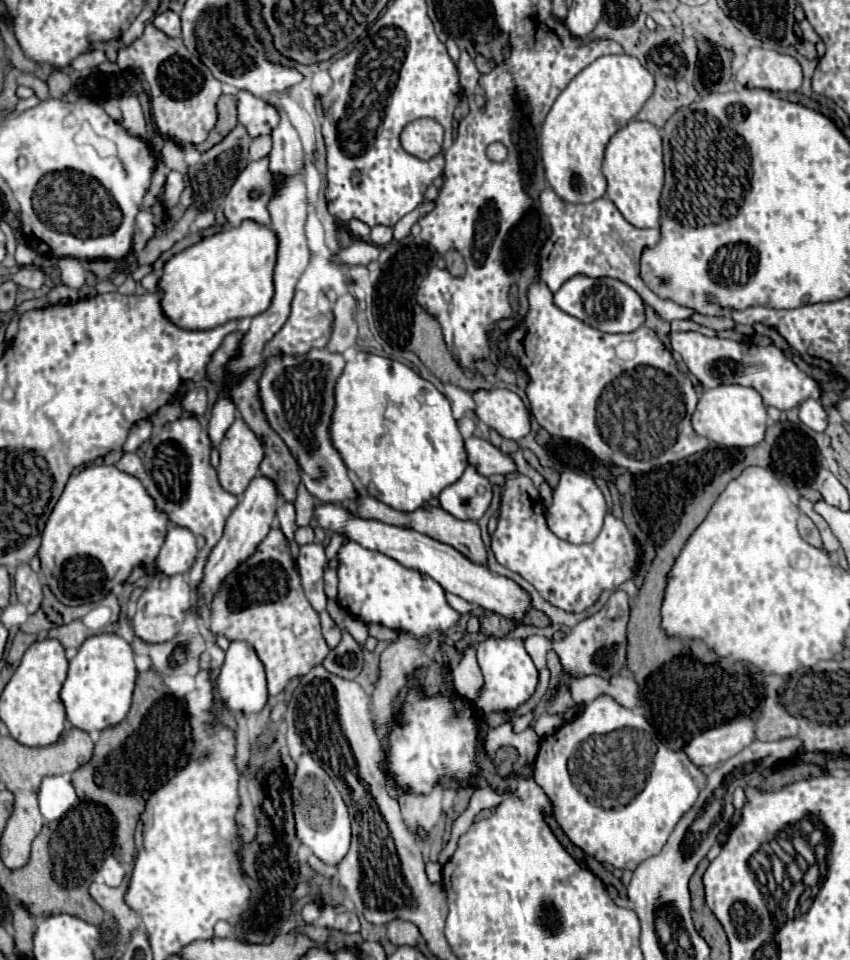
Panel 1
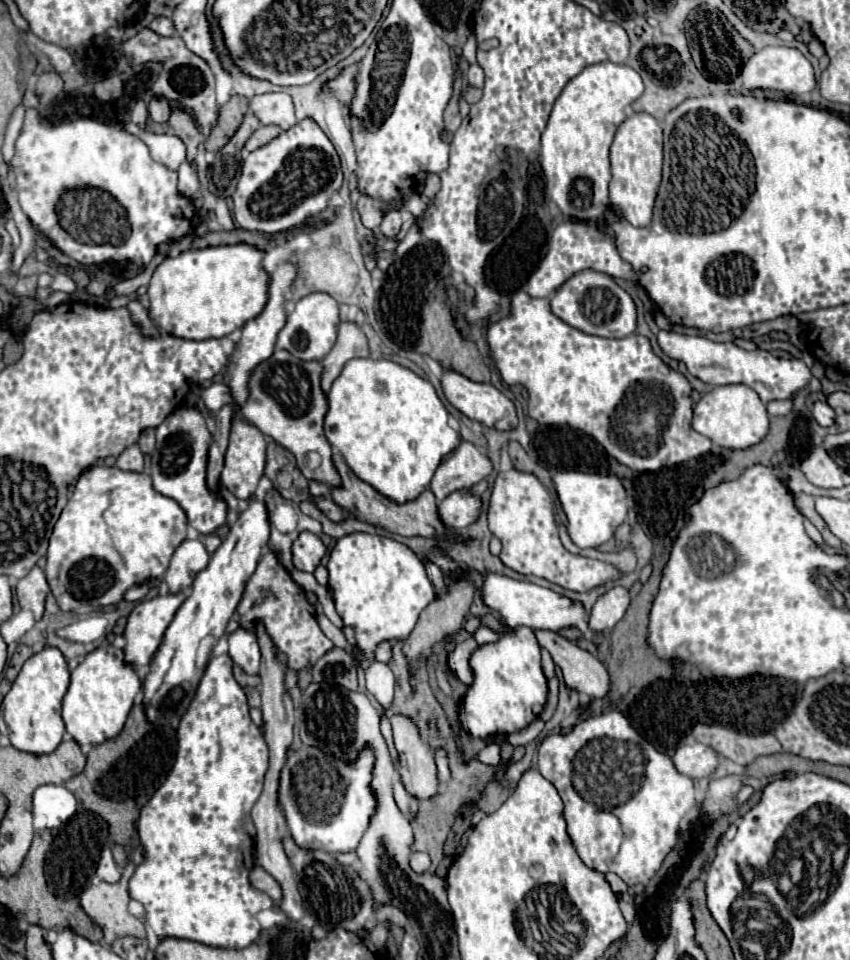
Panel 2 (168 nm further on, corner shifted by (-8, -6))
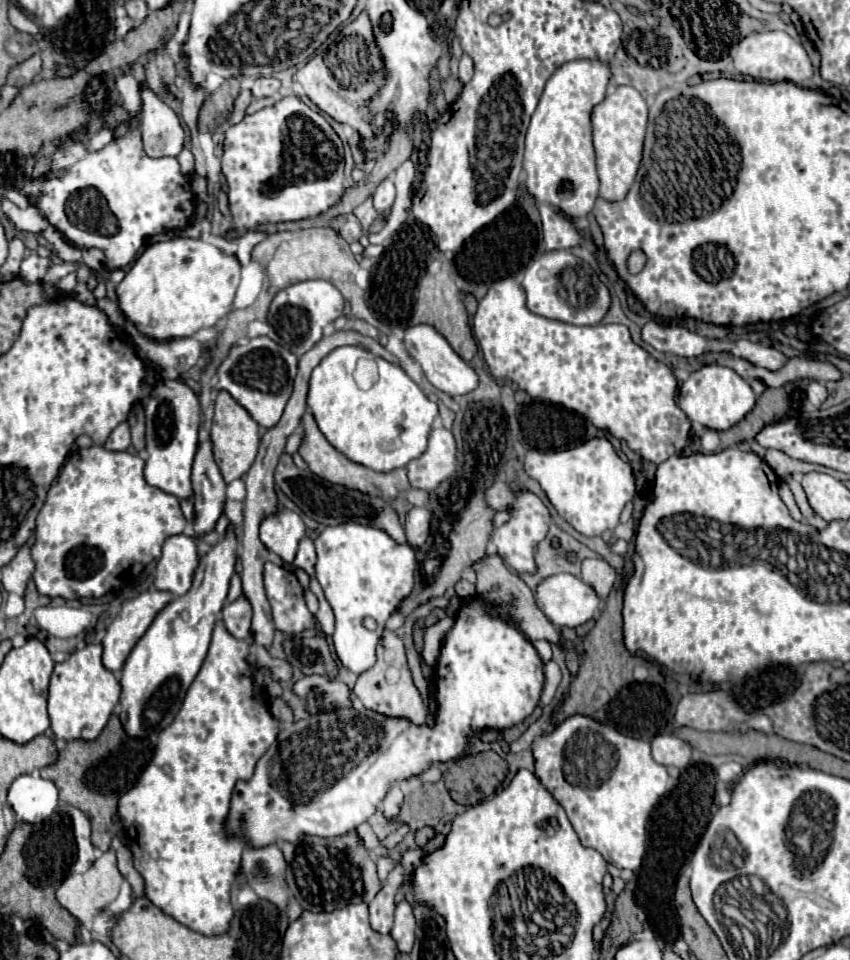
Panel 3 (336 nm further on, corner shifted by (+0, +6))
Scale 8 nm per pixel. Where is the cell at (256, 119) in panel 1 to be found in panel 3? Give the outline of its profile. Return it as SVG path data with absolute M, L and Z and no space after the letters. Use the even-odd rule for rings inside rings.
M258 77L252 85L252 95L256 99L262 99L262 97L272 97L276 95L280 89L280 81L274 79L274 77Z

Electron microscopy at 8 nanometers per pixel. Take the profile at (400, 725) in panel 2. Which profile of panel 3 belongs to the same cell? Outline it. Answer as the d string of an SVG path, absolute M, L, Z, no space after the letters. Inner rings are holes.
M384 631L382 639L376 649L378 661L372 669L362 673L354 685L354 693L360 697L360 701L370 709L376 711L384 717L402 717L412 721L414 725L424 725L428 709L418 693L418 689L412 683L412 675L406 665L406 655L404 655L404 645L400 637L396 637L392 631Z

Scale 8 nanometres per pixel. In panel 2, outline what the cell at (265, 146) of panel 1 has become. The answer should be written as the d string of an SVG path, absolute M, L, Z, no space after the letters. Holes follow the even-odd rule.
M262 125L262 127L258 127L258 129L252 133L250 141L246 141L242 153L250 153L250 151L254 151L256 147L266 145L266 143L272 141L274 137L278 137L280 131L282 131L282 129L278 129L278 125Z

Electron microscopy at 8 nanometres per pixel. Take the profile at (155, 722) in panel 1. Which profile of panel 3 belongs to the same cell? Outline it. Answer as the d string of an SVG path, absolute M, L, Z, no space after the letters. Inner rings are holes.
M112 715L110 719L112 723L108 723L94 741L70 741L60 751L58 761L40 771L44 779L50 779L58 785L62 801L78 807L90 817L92 843L102 851L110 849L112 843L110 825L118 813L118 799L138 783L154 753L154 745L148 739L136 739L124 731L118 715Z

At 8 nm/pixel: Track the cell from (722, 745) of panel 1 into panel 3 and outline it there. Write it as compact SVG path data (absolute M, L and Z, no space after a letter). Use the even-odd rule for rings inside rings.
M658 735L652 739L652 757L666 767L688 767L692 761L692 745L674 735Z

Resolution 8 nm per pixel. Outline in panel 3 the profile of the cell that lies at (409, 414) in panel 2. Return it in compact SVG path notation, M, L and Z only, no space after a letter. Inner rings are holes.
M338 347L326 355L320 365L312 371L308 407L314 413L314 419L324 433L324 437L350 461L364 465L368 469L388 473L398 467L406 467L412 459L420 457L426 451L430 429L438 417L438 405L426 397L426 393L404 373L396 363L390 363L382 357L372 355L364 347ZM360 359L374 359L378 365L378 381L370 389L360 389L354 381L354 371Z

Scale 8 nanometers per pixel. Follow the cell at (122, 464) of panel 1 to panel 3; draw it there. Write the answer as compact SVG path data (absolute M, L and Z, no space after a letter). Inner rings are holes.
M128 423L118 425L110 433L110 437L108 437L108 441L106 441L104 447L110 449L110 451L126 451L130 447L130 429L128 429Z

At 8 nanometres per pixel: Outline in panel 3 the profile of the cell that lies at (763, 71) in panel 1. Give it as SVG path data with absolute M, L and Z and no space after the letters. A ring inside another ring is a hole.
M762 31L762 33L752 33L744 37L738 43L738 51L734 55L734 67L742 75L750 75L756 81L790 81L790 83L800 83L804 79L810 79L814 69L810 63L810 57L806 55L802 43L794 41L788 33L784 31Z

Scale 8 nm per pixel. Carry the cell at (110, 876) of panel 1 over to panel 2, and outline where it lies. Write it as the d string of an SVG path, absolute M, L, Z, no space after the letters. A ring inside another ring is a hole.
M104 845L100 851L100 861L96 865L96 875L106 883L116 883L120 879L120 869L116 867L110 849Z

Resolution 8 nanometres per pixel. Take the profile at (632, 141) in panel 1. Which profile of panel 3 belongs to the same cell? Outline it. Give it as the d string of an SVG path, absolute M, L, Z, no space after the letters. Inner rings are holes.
M618 87L592 111L592 135L596 149L596 167L600 177L600 197L608 201L626 199L640 169L644 137L648 127L648 107L634 87Z

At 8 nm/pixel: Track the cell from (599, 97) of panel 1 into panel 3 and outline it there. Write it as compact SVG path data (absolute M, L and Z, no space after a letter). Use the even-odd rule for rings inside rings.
M576 59L568 61L556 69L548 79L540 103L532 115L528 133L526 133L526 153L524 153L524 171L528 193L540 201L562 209L568 217L584 217L592 211L598 199L598 175L596 175L596 155L592 145L592 109L604 101L608 81L612 77L610 65L598 59Z

